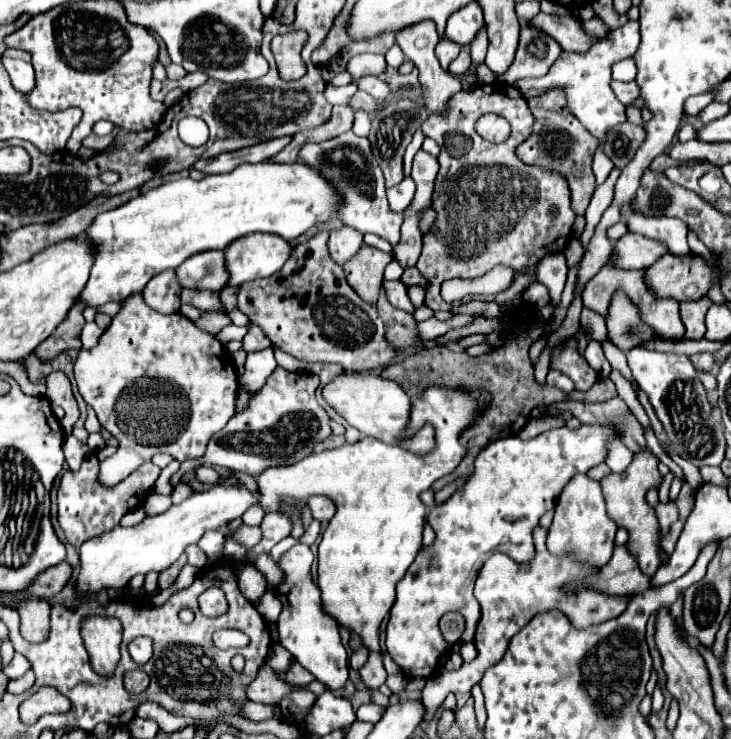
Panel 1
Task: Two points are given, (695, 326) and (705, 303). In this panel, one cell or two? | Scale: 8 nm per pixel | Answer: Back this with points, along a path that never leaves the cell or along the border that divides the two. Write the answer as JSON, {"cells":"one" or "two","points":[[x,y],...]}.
{"cells":"one","points":[[697,315]]}

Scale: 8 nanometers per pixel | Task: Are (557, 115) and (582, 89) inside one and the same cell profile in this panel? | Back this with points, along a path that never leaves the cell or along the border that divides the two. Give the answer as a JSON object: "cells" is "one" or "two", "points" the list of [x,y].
{"cells":"two","points":[[543,92],[552,89],[563,92],[566,98],[566,109],[575,118],[578,118],[579,122],[597,138],[598,148],[592,165],[596,185]]}

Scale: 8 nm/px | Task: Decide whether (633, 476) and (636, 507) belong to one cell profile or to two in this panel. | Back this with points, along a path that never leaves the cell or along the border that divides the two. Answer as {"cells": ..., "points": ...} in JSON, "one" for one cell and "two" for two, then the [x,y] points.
{"cells":"one","points":[[634,492]]}

